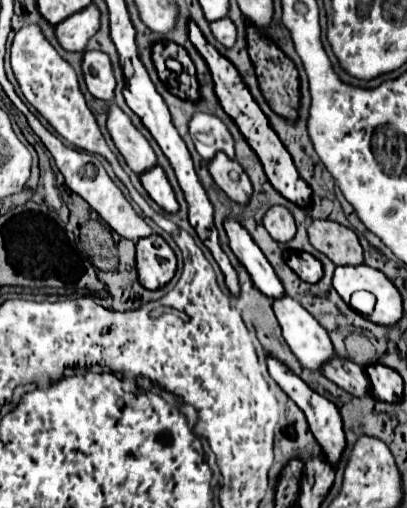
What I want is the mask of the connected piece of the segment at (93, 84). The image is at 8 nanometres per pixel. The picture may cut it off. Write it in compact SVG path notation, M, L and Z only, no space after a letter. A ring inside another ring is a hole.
M86 52L82 58L82 70L84 70L84 80L88 86L88 92L94 98L100 100L112 100L114 98L114 70L108 54L104 52Z

